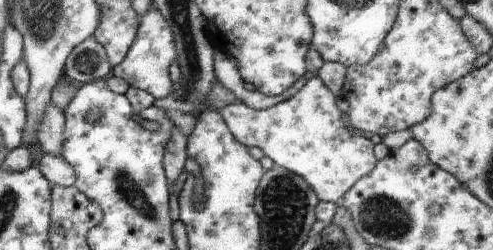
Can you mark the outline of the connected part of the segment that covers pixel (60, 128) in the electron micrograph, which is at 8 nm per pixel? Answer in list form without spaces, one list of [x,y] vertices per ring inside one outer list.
[[[48,104],[44,116],[40,120],[40,127],[36,132],[36,140],[40,147],[40,154],[60,155],[64,143],[64,112],[56,104]]]

